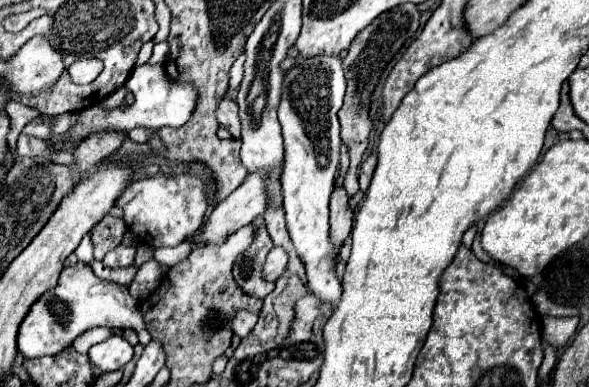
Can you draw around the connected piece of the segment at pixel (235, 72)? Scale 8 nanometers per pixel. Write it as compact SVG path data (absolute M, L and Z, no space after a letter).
M243 52L237 60L234 62L234 64L231 67L230 70L230 81L229 81L229 87L233 87L234 89L239 88L240 83L243 79L243 63L245 62L246 55Z

